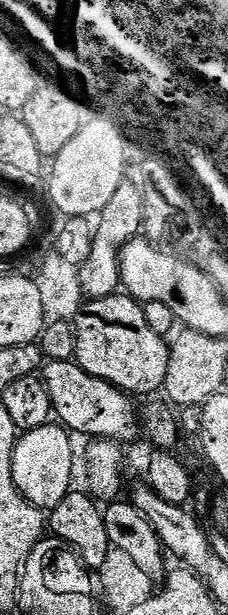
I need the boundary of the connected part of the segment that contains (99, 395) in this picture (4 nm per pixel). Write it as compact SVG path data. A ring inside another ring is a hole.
M51 360L40 369L51 398L53 416L70 433L78 432L88 438L100 438L114 442L126 442L139 436L139 412L133 409L132 395L126 394L114 384L89 376L73 360Z

